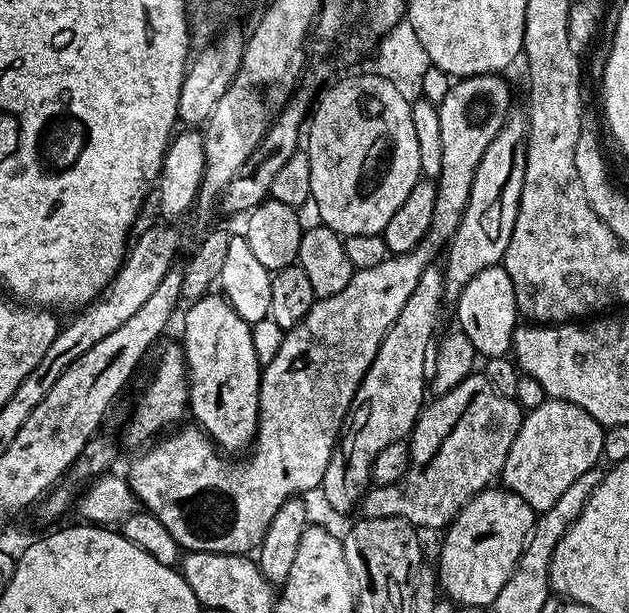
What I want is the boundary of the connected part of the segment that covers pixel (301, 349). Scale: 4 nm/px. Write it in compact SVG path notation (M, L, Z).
M501 74L456 79L438 105L439 128L443 132L443 172L435 180L435 216L431 220L427 241L421 242L411 252L388 256L373 268L354 272L343 292L316 299L311 312L307 312L301 323L286 333L283 344L279 344L279 352L275 352L275 360L264 363L259 392L261 414L257 417L257 436L247 454L249 459L246 462L230 461L200 426L188 424L158 437L130 464L127 481L138 503L154 514L171 536L175 536L182 551L248 555L261 545L267 524L271 524L275 512L279 512L284 502L294 496L305 496L308 490L316 491L320 487L323 472L327 472L327 464L337 446L337 439L341 437L349 406L367 368L379 352L383 336L387 336L391 324L395 324L395 316L403 312L403 304L407 304L407 296L415 292L419 276L423 276L425 269L434 261L429 245L444 247L459 228L473 187L475 168L479 160L483 160L491 140L499 136L503 124L510 117L509 86L503 79Z

